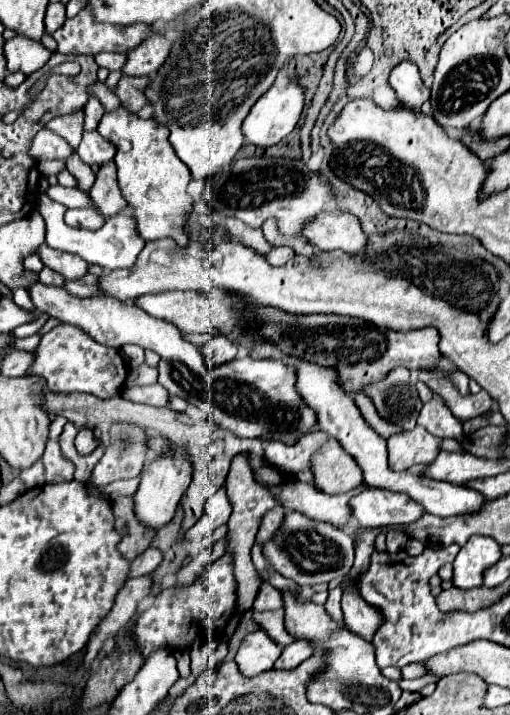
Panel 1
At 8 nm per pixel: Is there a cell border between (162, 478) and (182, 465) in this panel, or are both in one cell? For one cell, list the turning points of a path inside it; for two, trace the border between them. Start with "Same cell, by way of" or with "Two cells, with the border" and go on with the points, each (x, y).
Same cell, by way of (182, 477)

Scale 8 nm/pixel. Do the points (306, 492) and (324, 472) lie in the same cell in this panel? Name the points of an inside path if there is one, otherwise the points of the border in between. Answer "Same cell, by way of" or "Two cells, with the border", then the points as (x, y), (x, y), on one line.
Two cells, with the border (310, 469), (313, 473), (313, 484), (321, 492), (325, 492), (325, 494), (342, 494), (360, 488)

